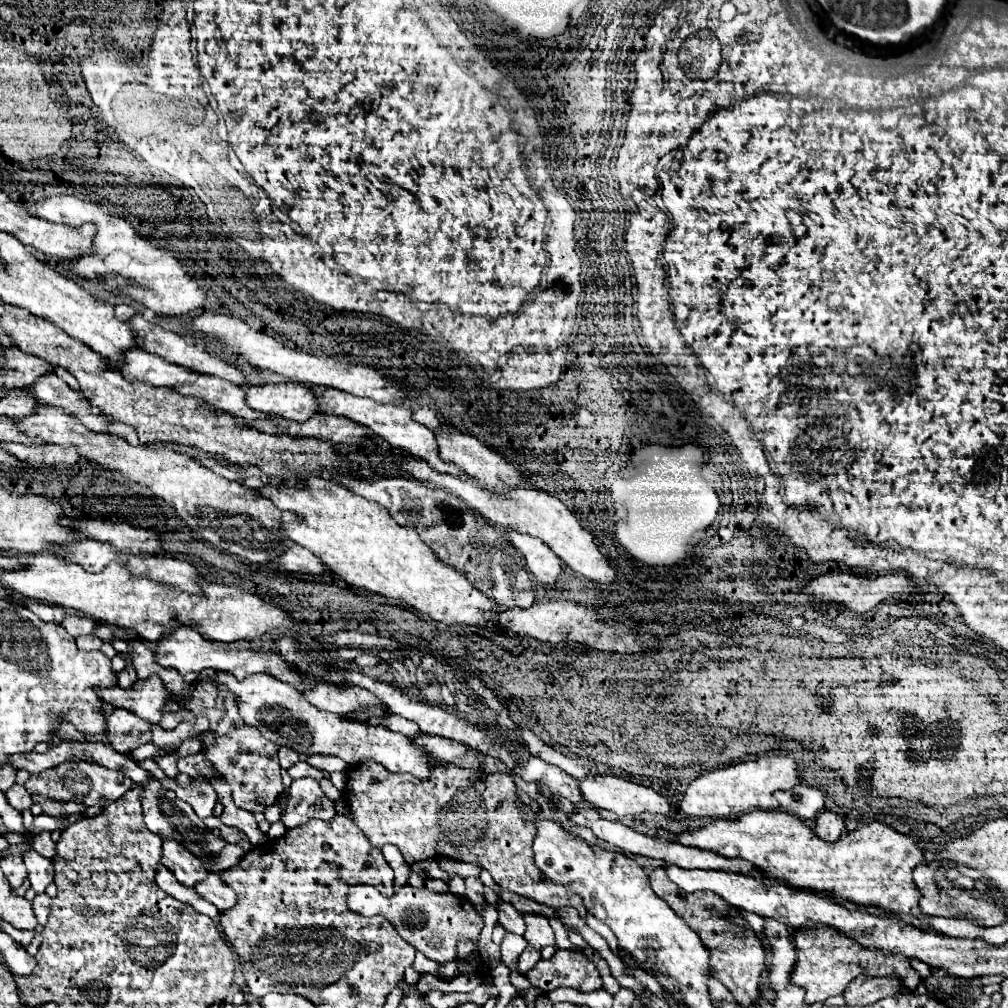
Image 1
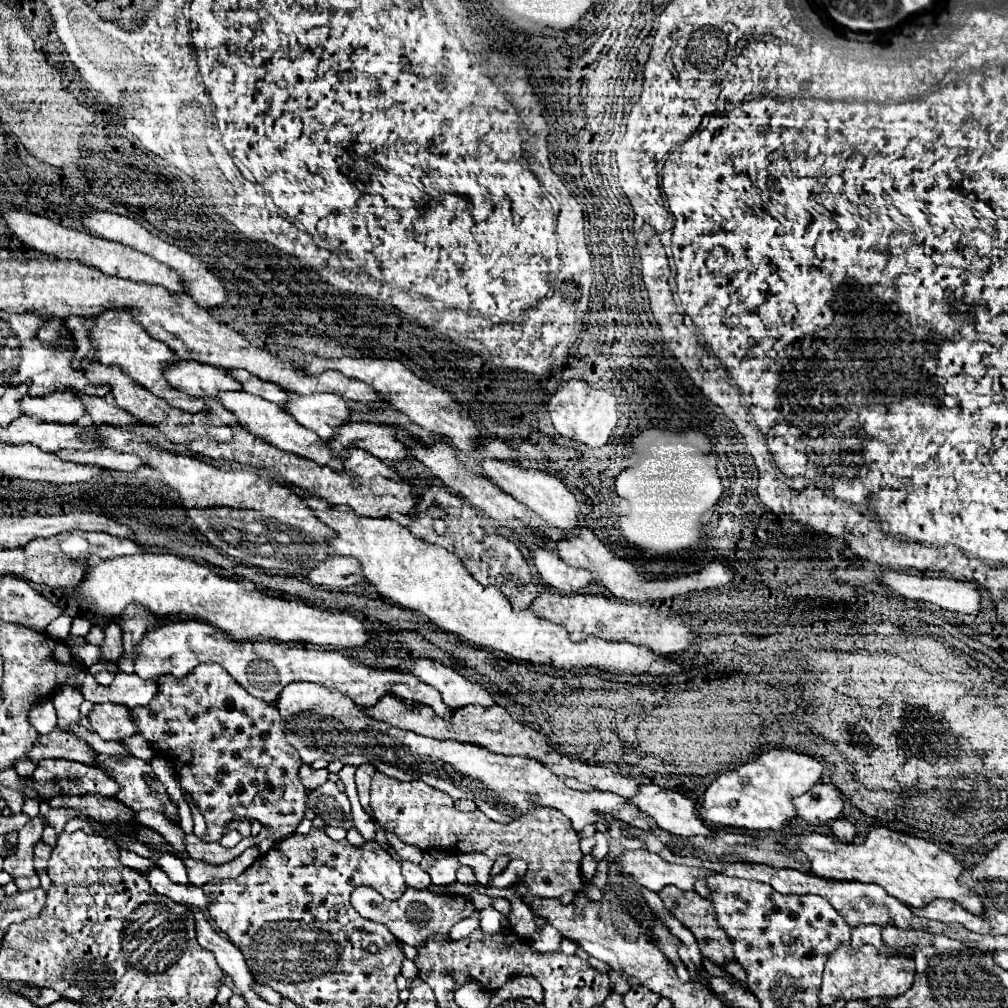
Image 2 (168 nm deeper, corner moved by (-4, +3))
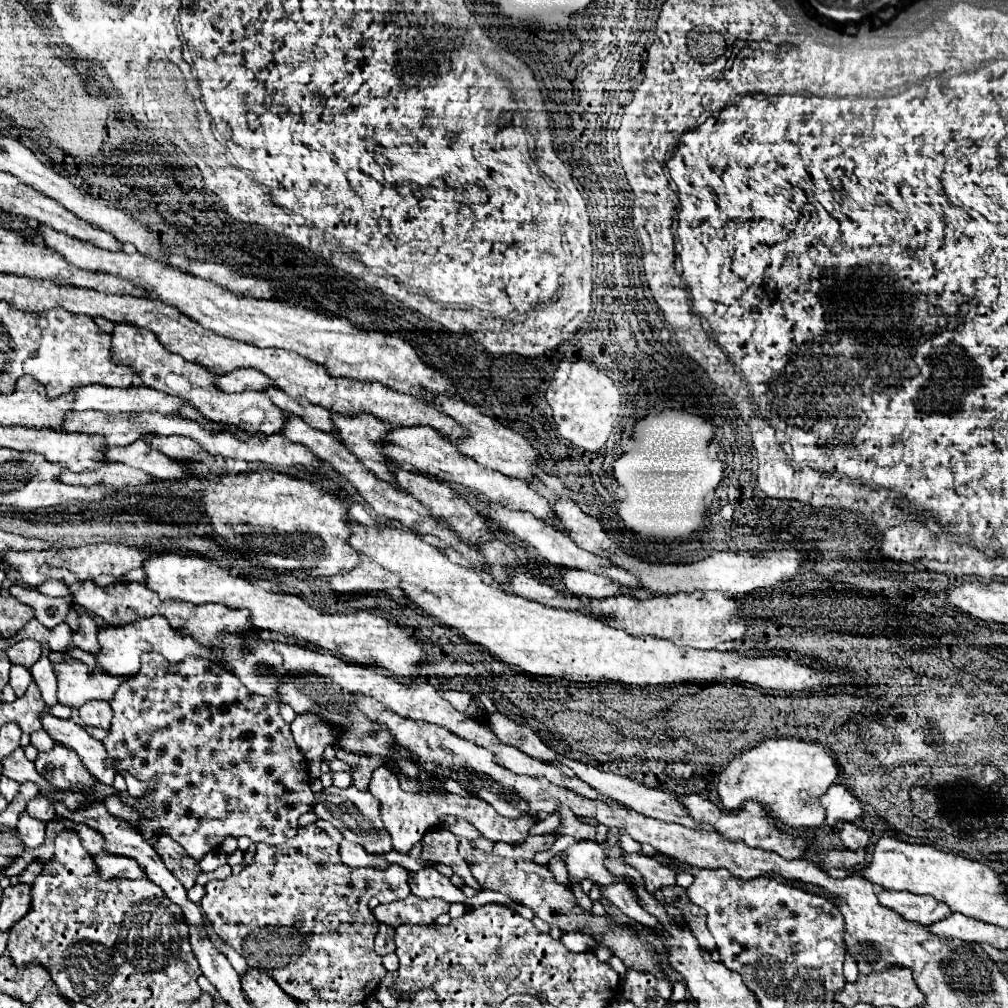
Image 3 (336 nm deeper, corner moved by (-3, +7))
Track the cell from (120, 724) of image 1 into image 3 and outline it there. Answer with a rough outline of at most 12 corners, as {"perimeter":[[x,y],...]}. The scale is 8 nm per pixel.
{"perimeter":[[87,701],[79,707],[85,725],[107,731],[113,711],[107,701]]}

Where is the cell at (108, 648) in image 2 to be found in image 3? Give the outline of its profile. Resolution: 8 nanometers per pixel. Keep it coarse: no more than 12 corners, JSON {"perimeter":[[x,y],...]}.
{"perimeter":[[79,615],[79,629],[73,631],[73,643],[99,653],[97,623]]}

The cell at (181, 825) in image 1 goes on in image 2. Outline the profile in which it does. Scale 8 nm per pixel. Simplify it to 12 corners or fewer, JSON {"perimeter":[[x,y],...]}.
{"perimeter":[[100,755],[120,783],[116,799],[134,811],[178,819],[178,805],[150,763]]}

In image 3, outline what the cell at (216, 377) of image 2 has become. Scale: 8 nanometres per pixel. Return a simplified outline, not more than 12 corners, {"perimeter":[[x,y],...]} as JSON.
{"perimeter":[[235,369],[217,377],[225,393],[277,387],[257,369]]}

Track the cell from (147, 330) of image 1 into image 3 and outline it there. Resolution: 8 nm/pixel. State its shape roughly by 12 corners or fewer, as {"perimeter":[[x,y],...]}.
{"perimeter":[[277,387],[267,389],[279,409],[301,417],[307,425],[333,433],[331,415],[301,397]]}

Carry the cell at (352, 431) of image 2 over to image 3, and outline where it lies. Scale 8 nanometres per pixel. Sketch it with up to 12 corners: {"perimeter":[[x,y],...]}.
{"perimeter":[[431,427],[391,429],[383,449],[403,469],[469,487],[555,525],[525,481],[481,467]]}

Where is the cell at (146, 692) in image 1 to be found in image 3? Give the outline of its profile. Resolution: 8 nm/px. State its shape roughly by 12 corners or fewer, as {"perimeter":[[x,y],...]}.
{"perimeter":[[81,661],[55,663],[57,701],[111,701],[125,677]]}

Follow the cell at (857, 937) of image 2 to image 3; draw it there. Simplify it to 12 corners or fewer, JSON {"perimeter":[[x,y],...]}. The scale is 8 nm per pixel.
{"perimeter":[[849,953],[843,967],[845,980],[855,983],[859,975],[858,966]]}

